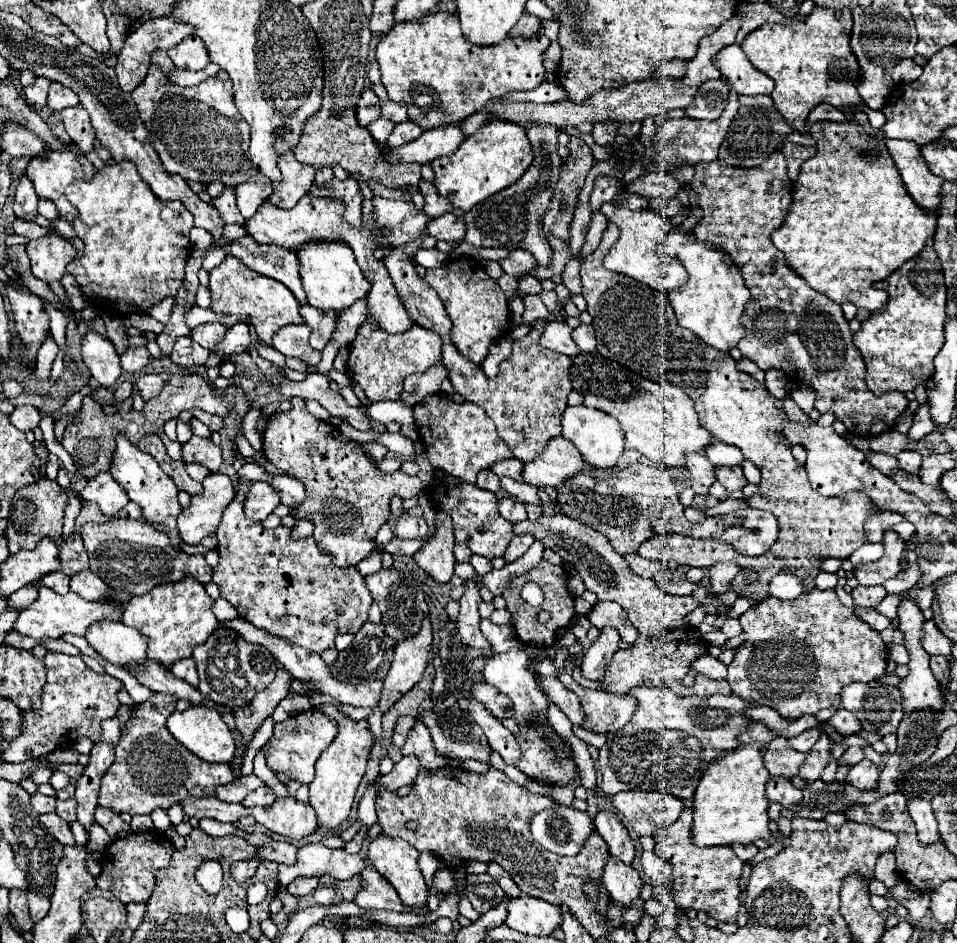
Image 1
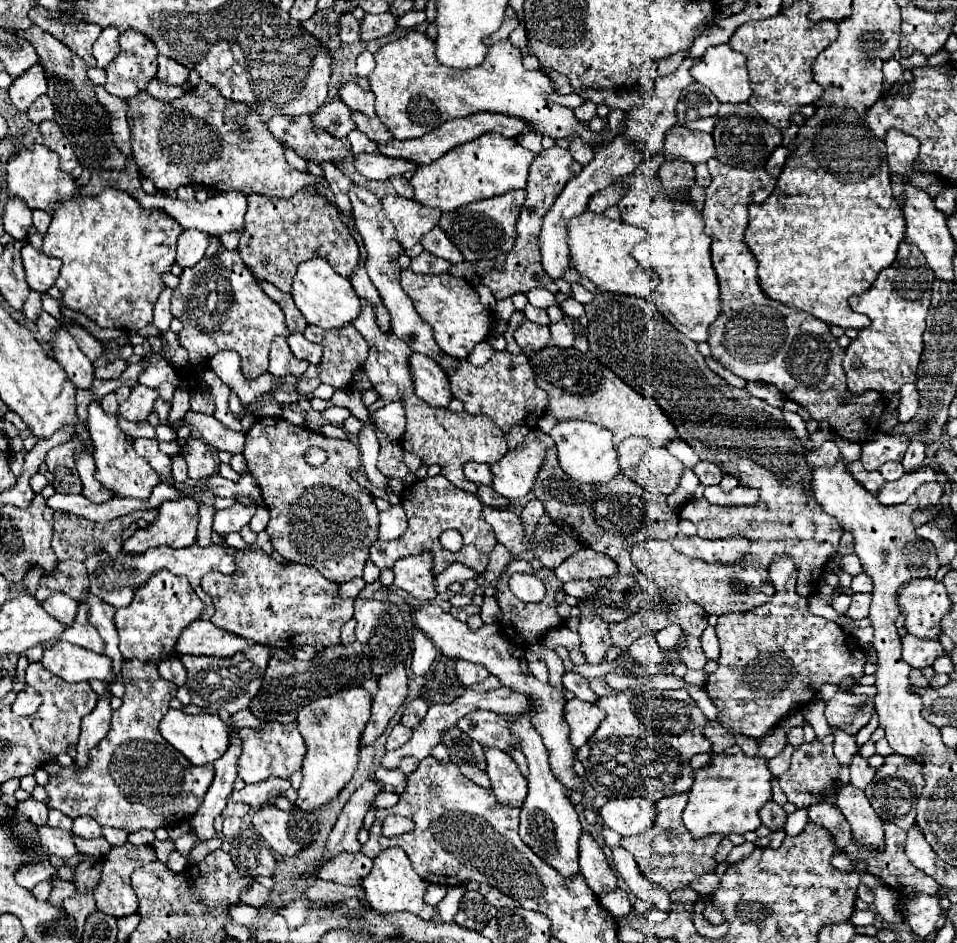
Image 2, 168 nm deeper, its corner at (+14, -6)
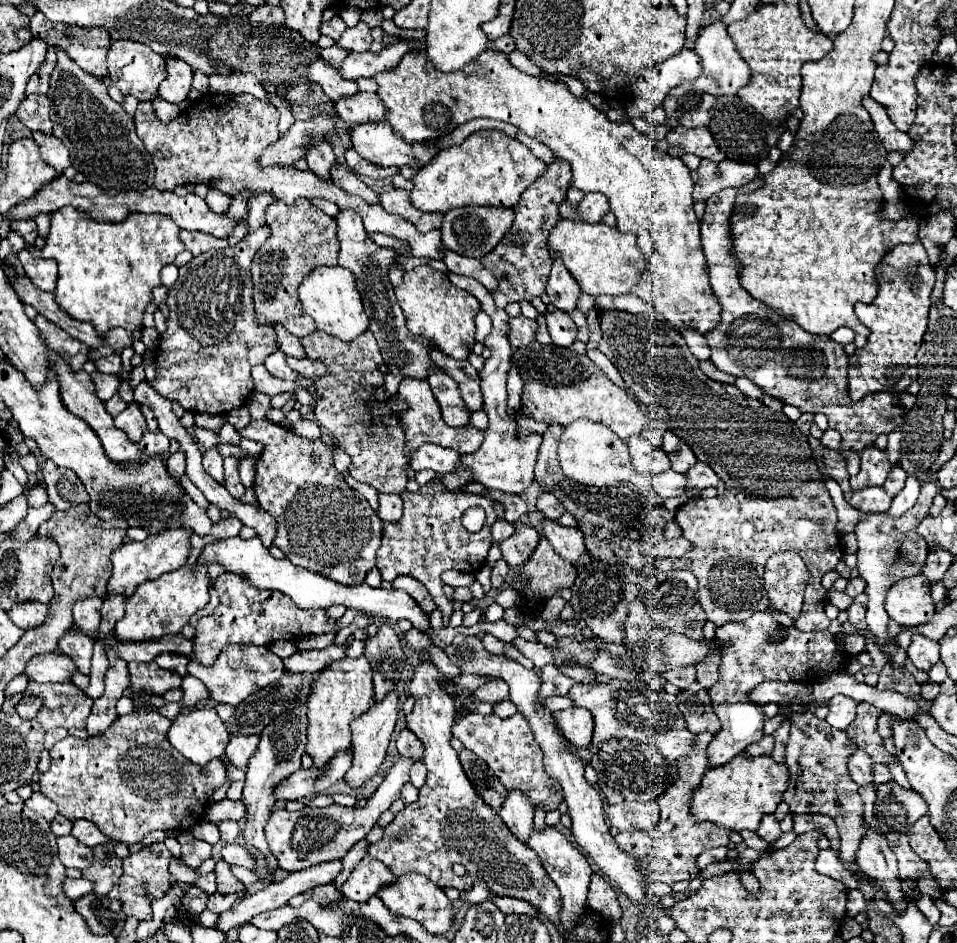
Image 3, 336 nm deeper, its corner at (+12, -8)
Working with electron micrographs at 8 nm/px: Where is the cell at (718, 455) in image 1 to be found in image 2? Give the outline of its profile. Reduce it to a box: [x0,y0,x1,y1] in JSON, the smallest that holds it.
[668,438,700,468]

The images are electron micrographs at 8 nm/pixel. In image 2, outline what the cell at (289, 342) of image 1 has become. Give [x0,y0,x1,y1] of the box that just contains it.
[268,336,308,376]

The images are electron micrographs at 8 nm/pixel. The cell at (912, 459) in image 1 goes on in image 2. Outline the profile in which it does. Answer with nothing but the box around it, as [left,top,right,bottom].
[880,462,904,482]

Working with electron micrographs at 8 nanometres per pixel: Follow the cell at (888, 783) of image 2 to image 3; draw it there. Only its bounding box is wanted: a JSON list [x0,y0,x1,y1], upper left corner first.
[874,782,928,834]

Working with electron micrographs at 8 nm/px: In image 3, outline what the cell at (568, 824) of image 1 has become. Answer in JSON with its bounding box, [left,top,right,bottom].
[528,826,592,924]

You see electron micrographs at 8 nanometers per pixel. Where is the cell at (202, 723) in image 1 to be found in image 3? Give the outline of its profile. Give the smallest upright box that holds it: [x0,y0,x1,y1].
[168,710,230,766]

